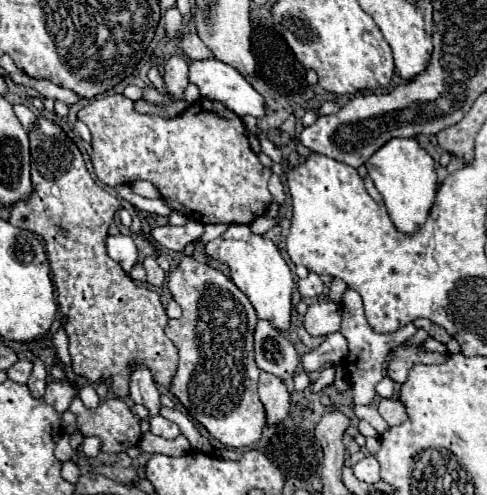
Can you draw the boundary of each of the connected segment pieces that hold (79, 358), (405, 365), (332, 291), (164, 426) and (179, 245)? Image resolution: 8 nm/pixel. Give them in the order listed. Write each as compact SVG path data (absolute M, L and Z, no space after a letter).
M38 116L28 138L34 192L32 200L12 206L10 224L38 234L46 244L58 306L68 316L66 334L74 372L90 382L108 382L116 396L126 398L132 366L144 364L158 386L170 388L178 348L164 334L168 316L160 296L152 288L136 284L104 248L104 236L108 236L120 200L92 180L78 146L58 124Z
M402 344L392 350L392 360L388 362L388 378L404 384L408 378L408 372L416 364L444 364L448 360L448 354L440 352L428 352L422 348L422 344Z
M334 278L329 289L329 297L332 301L340 303L342 299L342 294L346 290L346 283L340 278Z
M154 416L150 420L150 430L152 430L152 434L168 438L168 440L174 440L174 438L180 436L180 428L174 422L170 422L170 420L162 418L162 416Z
M189 220L184 226L158 226L158 228L152 228L150 234L152 238L160 244L160 246L166 246L168 250L184 250L184 246L188 242L192 242L194 238L200 238L204 232L204 226L200 222L195 220Z

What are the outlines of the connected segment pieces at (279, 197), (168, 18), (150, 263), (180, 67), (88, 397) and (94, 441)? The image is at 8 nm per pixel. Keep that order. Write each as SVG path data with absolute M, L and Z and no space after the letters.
M272 174L270 182L268 182L268 188L270 188L270 194L272 194L274 202L278 202L282 206L284 200L286 200L286 194L284 194L284 186L282 186L282 182L280 182L280 178L276 174Z
M170 8L164 12L164 22L166 22L166 38L172 40L180 34L182 30L182 16L176 8Z
M148 256L148 258L144 260L144 268L146 268L146 274L148 274L148 284L152 284L152 286L156 286L156 288L162 288L164 282L166 282L166 274L164 274L164 270L158 266L158 262L156 262L154 256Z
M182 54L172 56L164 64L164 82L172 98L182 98L182 92L188 86L188 60Z
M91 385L82 387L79 390L78 396L82 400L84 405L90 409L97 408L100 403L99 396L97 395L94 387Z
M84 438L82 442L82 452L88 456L88 458L94 458L98 452L100 452L100 438Z

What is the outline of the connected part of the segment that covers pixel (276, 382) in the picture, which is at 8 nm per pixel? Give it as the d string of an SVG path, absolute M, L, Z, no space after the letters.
M262 372L260 380L258 380L258 394L260 394L260 400L266 408L268 426L274 426L288 416L290 394L278 376Z

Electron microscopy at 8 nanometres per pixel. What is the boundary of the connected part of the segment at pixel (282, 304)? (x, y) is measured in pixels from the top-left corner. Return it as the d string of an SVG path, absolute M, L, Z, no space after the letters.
M230 226L220 238L206 244L206 252L232 270L232 280L236 286L248 296L260 320L268 320L276 330L286 332L290 328L290 312L292 312L292 290L294 276L288 268L286 260L278 252L276 244L266 236L256 236L248 226Z

